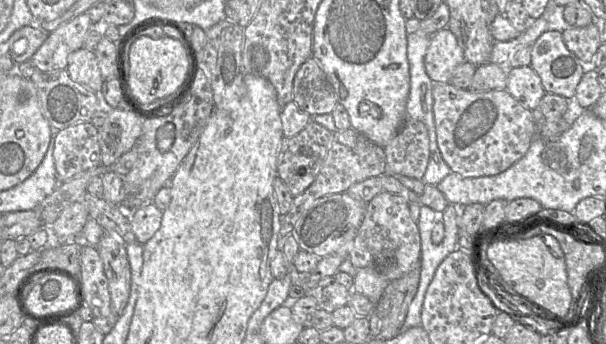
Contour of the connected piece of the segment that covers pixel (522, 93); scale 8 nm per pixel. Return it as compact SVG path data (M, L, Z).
M531 66L509 68L506 90L530 110L536 109L546 94L540 77Z

